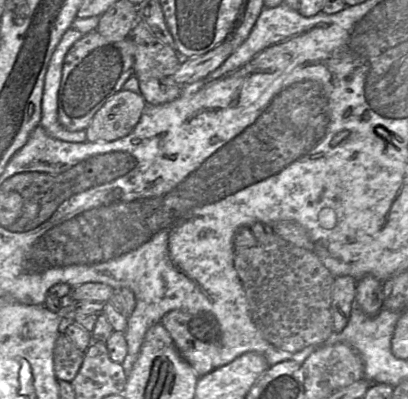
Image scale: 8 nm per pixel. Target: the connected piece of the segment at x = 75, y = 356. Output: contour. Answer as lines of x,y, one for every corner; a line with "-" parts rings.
62,331
54,348
54,371
58,381
72,382
78,374
85,352
80,351

